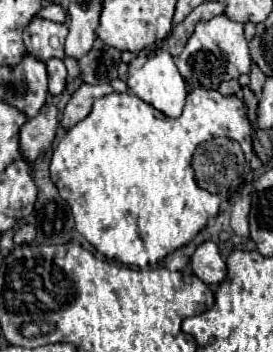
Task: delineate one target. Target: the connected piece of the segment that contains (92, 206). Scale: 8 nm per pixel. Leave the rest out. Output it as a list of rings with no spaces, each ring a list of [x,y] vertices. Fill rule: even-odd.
[[[192,89],[178,119],[166,117],[130,91],[110,93],[96,99],[90,115],[68,129],[58,143],[50,163],[50,177],[72,207],[78,233],[98,253],[126,265],[146,267],[192,241],[208,217],[216,217],[220,201],[230,199],[232,185],[242,185],[248,155],[254,155],[250,133],[244,103],[216,89]]]

